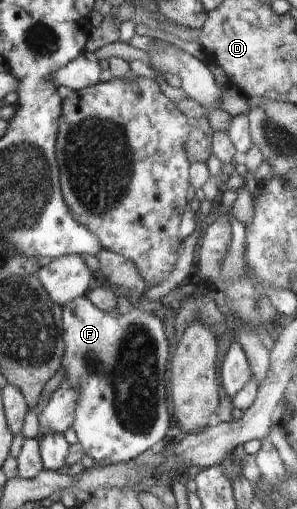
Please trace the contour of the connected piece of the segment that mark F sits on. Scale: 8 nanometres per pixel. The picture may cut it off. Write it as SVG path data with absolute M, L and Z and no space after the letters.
M86 296L74 298L72 302L62 307L63 341L65 342L65 353L62 365L68 370L66 379L72 379L77 384L77 403L75 408L75 419L73 420L74 432L80 442L85 454L91 456L96 464L112 464L116 462L125 463L136 457L142 456L152 450L157 449L165 436L173 431L173 419L171 414L170 398L168 397L168 371L166 370L166 360L168 360L168 341L164 335L164 326L158 317L152 312L139 310L130 307L126 314L118 313L118 308L110 312L101 311L96 308Z

